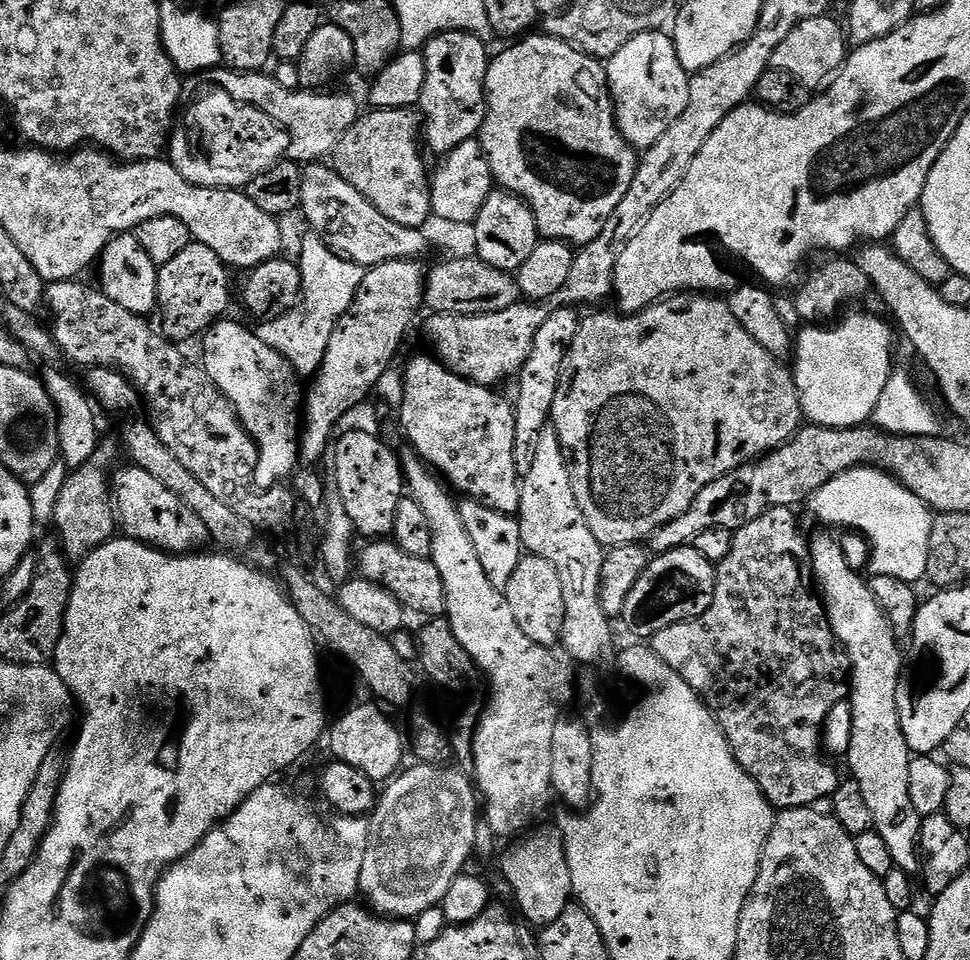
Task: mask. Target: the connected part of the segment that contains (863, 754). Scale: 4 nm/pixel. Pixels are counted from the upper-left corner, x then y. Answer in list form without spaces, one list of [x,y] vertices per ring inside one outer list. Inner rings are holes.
[[[832,536],[810,540],[812,575],[818,595],[824,601],[834,634],[848,652],[850,703],[854,714],[854,734],[846,763],[851,779],[862,786],[875,832],[890,846],[893,865],[909,874],[919,873],[920,822],[922,817],[910,802],[908,766],[910,753],[902,734],[896,691],[906,663],[902,648],[896,645],[894,627],[869,588],[869,581],[852,569],[844,548]]]

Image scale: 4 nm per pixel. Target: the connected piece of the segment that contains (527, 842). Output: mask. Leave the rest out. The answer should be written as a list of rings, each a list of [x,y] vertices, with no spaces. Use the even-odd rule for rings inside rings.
[[[555,828],[531,829],[517,837],[502,858],[503,875],[514,892],[514,902],[530,925],[541,928],[554,922],[572,898],[569,864],[566,862],[563,836]]]

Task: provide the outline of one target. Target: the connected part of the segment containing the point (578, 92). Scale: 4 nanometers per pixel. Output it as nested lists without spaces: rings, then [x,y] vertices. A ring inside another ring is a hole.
[[[525,35],[519,42],[512,44],[513,48],[508,48],[505,52],[498,53],[497,56],[495,53],[491,57],[486,74],[486,86],[484,87],[484,100],[488,103],[488,109],[486,110],[486,118],[480,127],[478,139],[492,171],[493,181],[503,191],[521,196],[531,206],[541,237],[544,240],[559,240],[573,246],[583,246],[594,242],[594,238],[598,238],[598,234],[602,234],[606,222],[610,222],[610,214],[614,214],[618,202],[622,202],[622,198],[626,198],[626,190],[630,190],[630,182],[634,182],[638,152],[626,142],[626,138],[616,125],[616,109],[612,106],[612,94],[608,91],[608,73],[605,65],[597,57],[580,51],[577,45],[567,44],[566,41],[555,35],[532,35]]]

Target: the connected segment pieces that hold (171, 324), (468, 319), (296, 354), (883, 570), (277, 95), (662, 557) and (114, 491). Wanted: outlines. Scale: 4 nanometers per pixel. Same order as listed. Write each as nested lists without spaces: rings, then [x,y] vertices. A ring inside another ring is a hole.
[[[195,242],[188,244],[186,250],[180,251],[176,257],[170,258],[170,262],[159,265],[156,277],[156,307],[158,317],[160,316],[159,327],[167,339],[181,342],[180,340],[192,340],[195,336],[203,337],[208,329],[227,313],[224,311],[227,310],[228,299],[232,296],[228,289],[228,272],[230,273],[229,265],[224,264],[222,258],[218,258],[214,250],[210,250],[210,246]]]
[[[517,302],[501,312],[487,312],[481,316],[459,316],[458,314],[429,315],[428,325],[424,332],[428,335],[428,344],[437,360],[444,364],[454,374],[458,374],[464,380],[474,382],[483,388],[495,389],[496,384],[503,380],[519,377],[522,366],[534,346],[534,334],[538,334],[542,322],[546,322],[549,309],[536,302]]]
[[[308,234],[298,257],[302,286],[300,302],[291,308],[285,316],[275,321],[279,325],[278,335],[270,338],[270,350],[282,354],[293,372],[300,378],[311,378],[322,366],[330,346],[330,334],[334,334],[334,326],[350,310],[350,302],[354,302],[354,294],[358,294],[358,286],[362,286],[362,278],[366,269],[361,264],[345,260],[337,252],[332,251],[319,236]],[[296,324],[296,333],[292,336],[292,327]]]
[[[861,466],[851,468],[848,472],[838,474],[826,486],[814,493],[810,501],[812,512],[820,520],[828,524],[841,524],[844,528],[857,528],[868,535],[872,543],[872,576],[889,576],[890,578],[915,582],[924,580],[928,574],[928,539],[932,533],[934,513],[922,498],[918,498],[910,490],[903,488],[896,477],[881,472],[878,468]]]
[[[220,66],[211,76],[216,83],[213,85],[230,98],[234,98],[234,102],[261,108],[279,128],[283,128],[292,143],[291,159],[301,166],[331,157],[346,130],[350,130],[350,126],[354,126],[362,115],[362,109],[356,105],[356,100],[352,96],[323,96],[324,92],[320,90],[291,92],[278,86],[275,75],[265,74],[260,70],[229,70]]]
[[[689,546],[661,552],[649,559],[646,570],[642,570],[638,582],[634,582],[634,590],[628,592],[622,620],[628,623],[630,631],[644,636],[640,638],[650,638],[658,634],[658,630],[666,630],[666,626],[697,620],[706,614],[710,602],[714,602],[715,589],[716,565],[702,558],[698,550]]]
[[[117,467],[110,476],[110,495],[117,529],[127,539],[169,554],[192,554],[203,549],[200,547],[210,540],[206,522],[202,522],[194,510],[182,506],[178,494],[170,494],[158,478],[146,474],[146,470],[141,468],[127,467]]]

